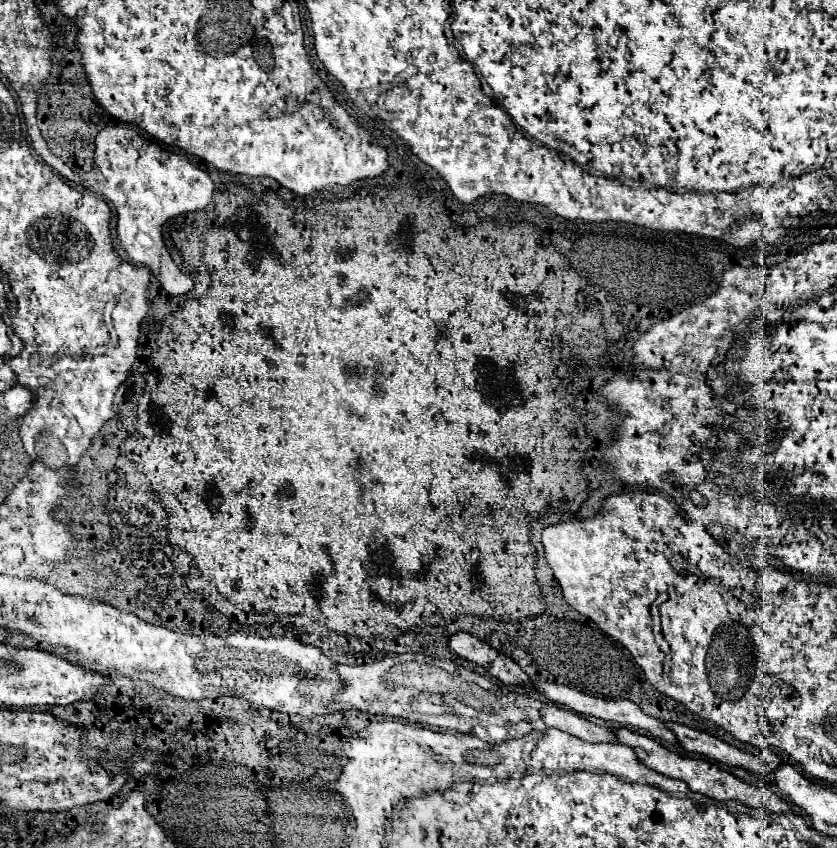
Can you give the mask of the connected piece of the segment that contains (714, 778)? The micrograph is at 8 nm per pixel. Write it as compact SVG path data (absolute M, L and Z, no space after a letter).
M622 727L620 731L616 731L616 735L618 735L618 743L624 743L624 745L632 747L632 749L636 751L638 759L640 759L646 767L650 767L650 769L654 769L654 771L658 771L658 773L662 773L662 775L668 775L668 777L676 777L676 779L686 781L688 787L690 787L692 791L696 791L696 793L702 793L702 795L712 797L712 799L718 799L718 801L734 799L734 801L740 801L740 803L744 803L744 805L748 805L748 807L766 809L768 813L790 813L790 811L792 811L790 805L788 805L782 797L778 797L772 789L748 785L748 783L740 781L738 777L734 777L732 773L720 769L720 767L714 765L714 763L708 763L708 761L702 761L702 759L692 759L692 757L686 757L686 755L678 755L678 753L666 749L664 745L656 743L654 739L650 739L650 737L646 737L646 735L640 735L640 733L634 733L634 731L630 731L630 729L624 729L624 727Z

